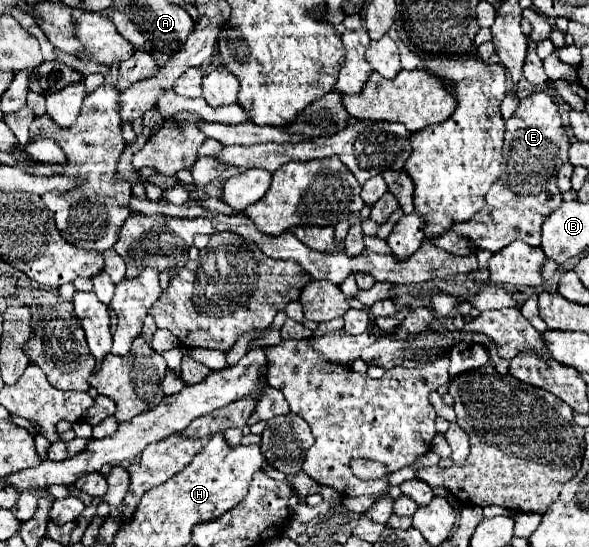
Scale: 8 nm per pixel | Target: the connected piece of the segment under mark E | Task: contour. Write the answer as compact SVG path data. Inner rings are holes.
M533 93L521 99L515 115L505 121L501 177L485 195L485 207L469 221L451 225L451 231L467 237L475 249L487 249L491 253L501 251L517 239L539 247L543 221L563 203L557 187L557 169L567 161L567 151L569 137L555 99L549 93Z

